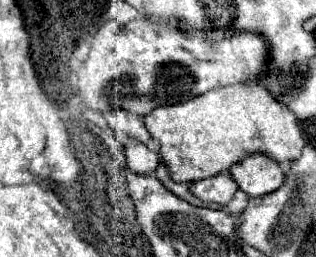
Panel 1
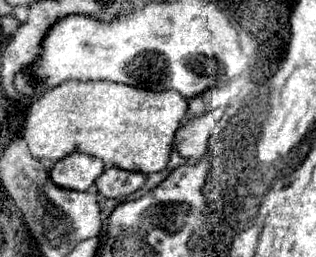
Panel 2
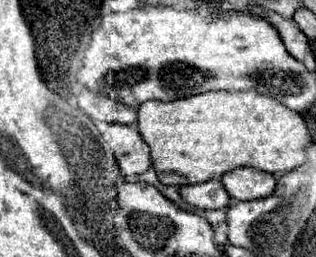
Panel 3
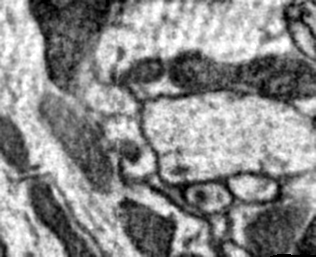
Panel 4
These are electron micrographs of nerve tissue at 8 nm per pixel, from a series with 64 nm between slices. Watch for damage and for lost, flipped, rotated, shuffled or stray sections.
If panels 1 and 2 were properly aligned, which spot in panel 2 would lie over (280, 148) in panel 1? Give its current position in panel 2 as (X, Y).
(50, 142)

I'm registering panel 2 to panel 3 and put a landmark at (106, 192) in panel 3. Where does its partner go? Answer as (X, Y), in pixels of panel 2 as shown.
(221, 175)

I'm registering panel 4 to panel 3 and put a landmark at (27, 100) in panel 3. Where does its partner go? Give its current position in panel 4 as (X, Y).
(33, 98)

